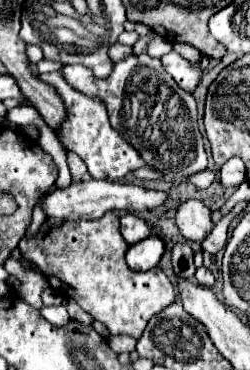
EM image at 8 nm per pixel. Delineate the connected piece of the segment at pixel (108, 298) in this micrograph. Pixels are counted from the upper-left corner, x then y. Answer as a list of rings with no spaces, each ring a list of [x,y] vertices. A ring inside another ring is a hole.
[[[111,211],[95,221],[45,221],[33,237],[23,237],[19,249],[63,297],[79,301],[85,309],[107,325],[111,335],[141,337],[149,319],[177,301],[175,287],[167,275],[155,267],[147,273],[135,273],[125,263],[127,243],[119,233],[119,217]],[[79,243],[79,251],[69,245]],[[59,251],[63,257],[59,257]]]

